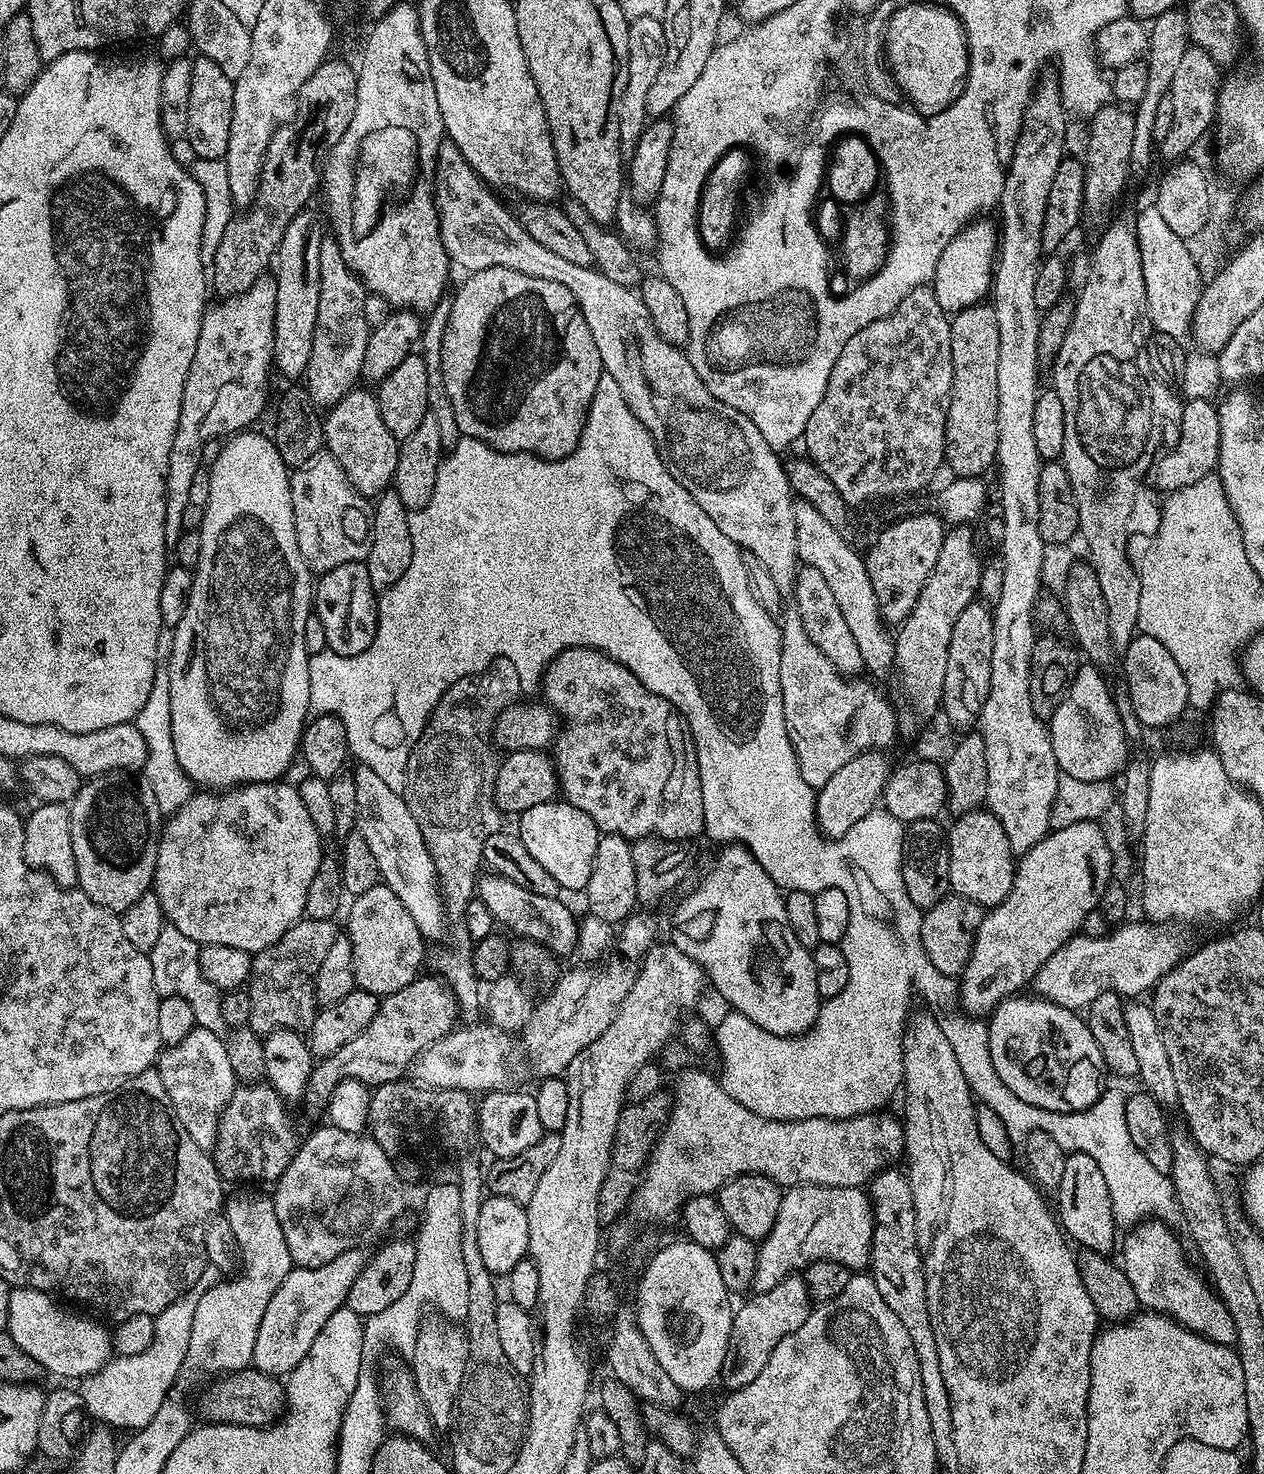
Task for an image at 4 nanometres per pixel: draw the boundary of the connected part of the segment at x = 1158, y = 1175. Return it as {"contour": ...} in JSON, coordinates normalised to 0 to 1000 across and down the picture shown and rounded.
{"contour":[[[772,691],[763,693],[763,697],[750,696],[747,697],[747,701],[752,710],[755,710],[755,715],[758,715],[758,723],[761,723],[761,729],[764,729],[770,744],[790,756],[799,771],[809,772],[816,768],[827,768],[837,775],[837,777],[840,777],[843,783],[862,783],[862,786],[869,788],[869,794],[872,794],[872,799],[875,799],[875,805],[880,809],[880,823],[884,834],[895,834],[909,824],[907,822],[918,822],[924,816],[928,816],[926,800],[922,796],[913,794],[903,780],[894,775],[894,767],[891,767],[890,742],[874,740],[858,754],[831,754],[809,748],[809,745],[803,744],[799,737],[790,731],[790,726],[786,726],[781,697]]]}

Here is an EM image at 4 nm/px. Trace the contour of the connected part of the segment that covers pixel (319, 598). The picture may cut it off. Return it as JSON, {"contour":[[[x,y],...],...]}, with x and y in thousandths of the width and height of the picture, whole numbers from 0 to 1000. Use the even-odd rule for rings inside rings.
{"contour":[[[281,380],[256,389],[248,396],[248,417],[258,427],[259,442],[268,445],[282,445],[294,438],[301,419],[299,402],[293,395],[290,382]]]}

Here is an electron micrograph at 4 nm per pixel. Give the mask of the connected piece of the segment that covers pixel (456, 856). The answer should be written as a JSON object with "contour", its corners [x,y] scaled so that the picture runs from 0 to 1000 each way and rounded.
{"contour":[[[398,446],[376,459],[362,460],[339,486],[335,499],[324,512],[322,532],[318,539],[324,552],[328,552],[328,558],[334,563],[349,600],[362,599],[367,589],[381,588],[384,569],[396,564],[397,552],[387,539],[388,521],[386,524],[383,516],[389,513],[391,505],[387,499],[396,482],[412,469],[411,458],[407,449]]]}

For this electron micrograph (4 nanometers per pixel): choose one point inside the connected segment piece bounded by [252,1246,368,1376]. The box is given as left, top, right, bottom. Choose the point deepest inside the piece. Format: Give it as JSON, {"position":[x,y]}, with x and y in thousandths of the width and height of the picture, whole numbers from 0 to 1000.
{"position":[237,888]}

